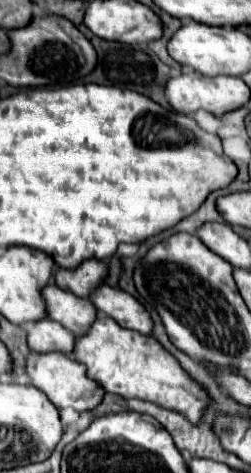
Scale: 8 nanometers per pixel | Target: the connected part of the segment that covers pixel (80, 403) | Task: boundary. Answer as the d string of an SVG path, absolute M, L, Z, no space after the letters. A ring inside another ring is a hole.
M59 352L31 354L29 360L27 360L27 374L33 378L33 386L43 390L57 408L71 406L77 412L93 410L101 404L101 400L105 396L103 386L99 386L95 380L91 380L87 376L87 368L83 364L79 364L79 362L75 362L69 356L59 354Z

